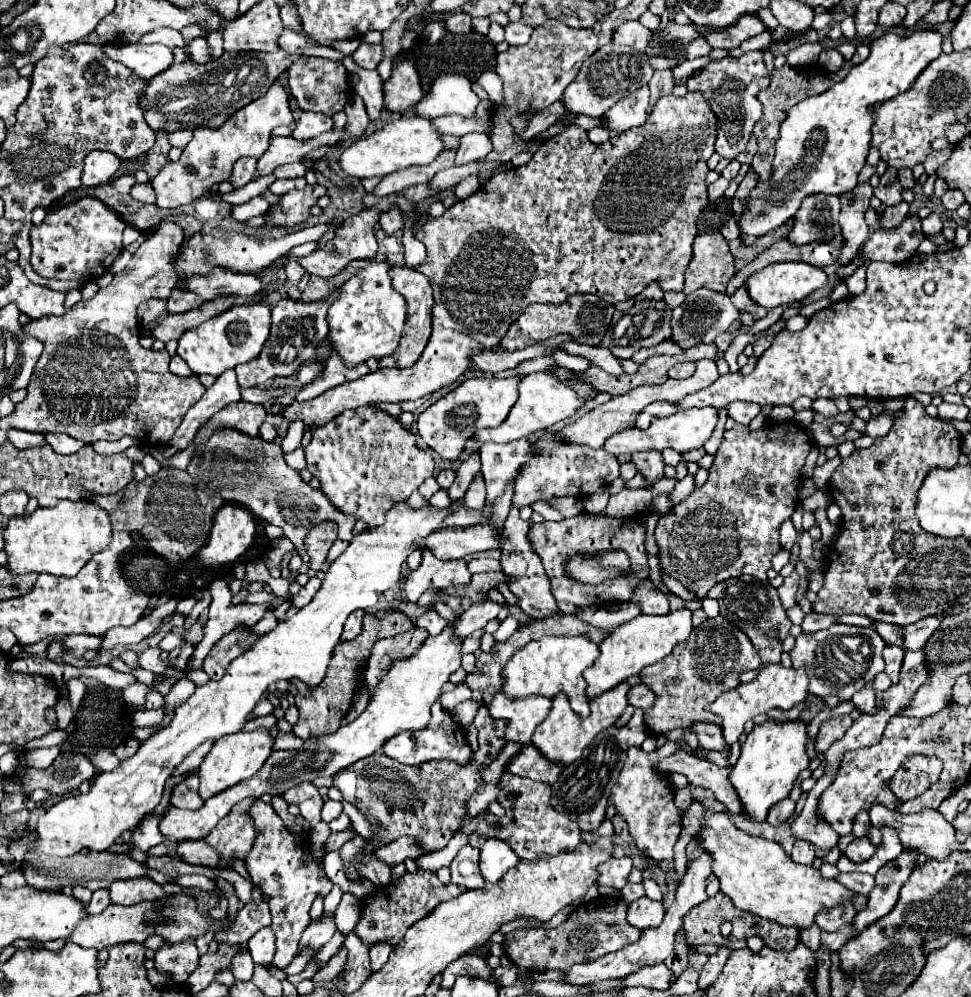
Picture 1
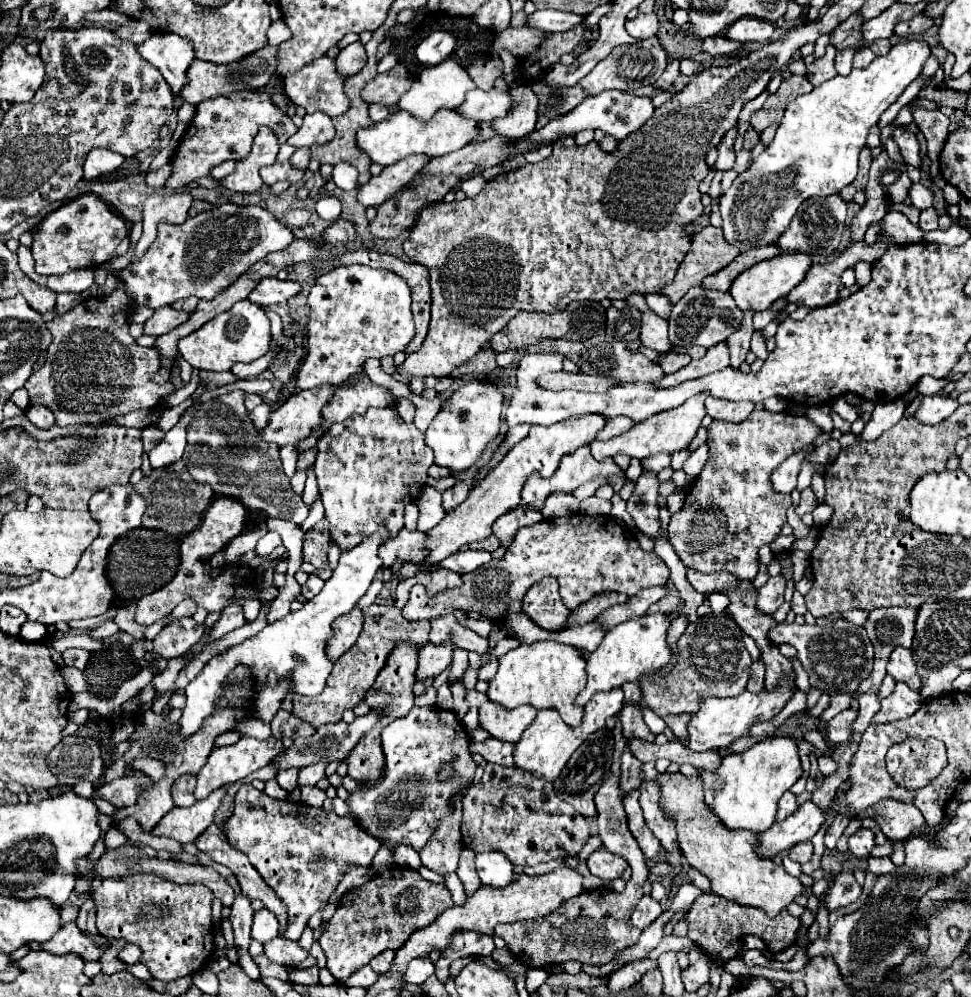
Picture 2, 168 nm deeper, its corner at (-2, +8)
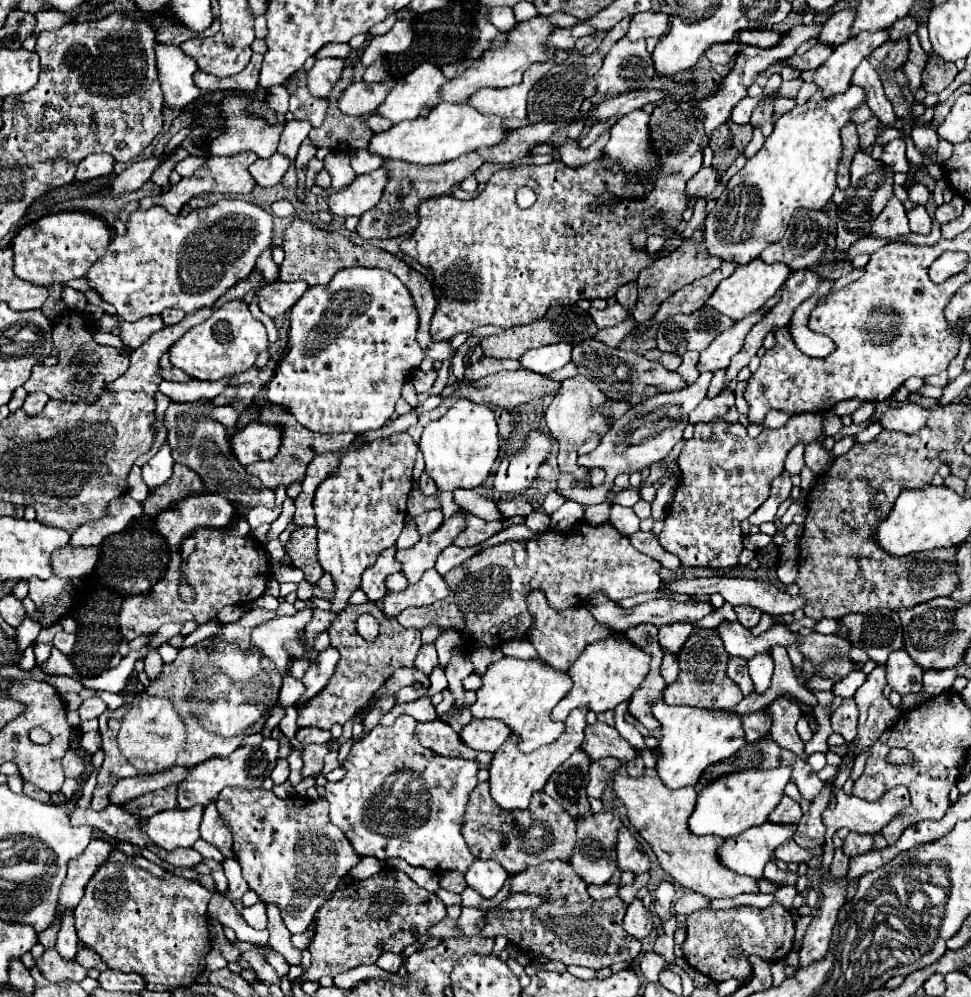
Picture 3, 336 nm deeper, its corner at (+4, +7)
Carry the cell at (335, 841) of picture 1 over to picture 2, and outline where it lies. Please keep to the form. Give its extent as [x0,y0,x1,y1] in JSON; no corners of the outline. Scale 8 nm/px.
[223,784,381,940]

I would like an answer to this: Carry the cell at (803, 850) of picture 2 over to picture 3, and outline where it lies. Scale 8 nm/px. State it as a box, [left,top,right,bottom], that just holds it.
[775,841,823,863]

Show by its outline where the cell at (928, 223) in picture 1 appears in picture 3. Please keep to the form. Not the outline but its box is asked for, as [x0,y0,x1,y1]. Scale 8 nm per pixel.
[909,207,931,235]

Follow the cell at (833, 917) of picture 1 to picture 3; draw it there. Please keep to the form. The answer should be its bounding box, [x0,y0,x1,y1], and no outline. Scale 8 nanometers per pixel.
[829,849,849,879]

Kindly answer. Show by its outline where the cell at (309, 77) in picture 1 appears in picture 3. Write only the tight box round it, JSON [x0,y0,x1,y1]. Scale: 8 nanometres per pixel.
[291,71,327,127]

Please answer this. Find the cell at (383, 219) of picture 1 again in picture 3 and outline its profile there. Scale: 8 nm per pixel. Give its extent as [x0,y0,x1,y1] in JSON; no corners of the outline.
[357,153,483,241]

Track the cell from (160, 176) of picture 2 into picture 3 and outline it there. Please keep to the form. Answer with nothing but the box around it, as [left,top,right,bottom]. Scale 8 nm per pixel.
[151,147,189,187]

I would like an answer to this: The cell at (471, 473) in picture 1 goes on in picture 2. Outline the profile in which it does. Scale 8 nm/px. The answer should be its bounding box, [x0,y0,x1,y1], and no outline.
[443,480,469,512]

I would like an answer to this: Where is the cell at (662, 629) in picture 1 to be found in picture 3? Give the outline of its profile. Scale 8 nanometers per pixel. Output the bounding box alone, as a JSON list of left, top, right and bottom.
[551,635,651,721]

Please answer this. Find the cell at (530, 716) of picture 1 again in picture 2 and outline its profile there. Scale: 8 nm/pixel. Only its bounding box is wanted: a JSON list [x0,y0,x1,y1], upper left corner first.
[479,702,537,742]

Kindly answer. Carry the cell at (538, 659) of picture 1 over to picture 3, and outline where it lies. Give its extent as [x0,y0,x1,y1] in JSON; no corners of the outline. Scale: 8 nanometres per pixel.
[471,657,571,753]

